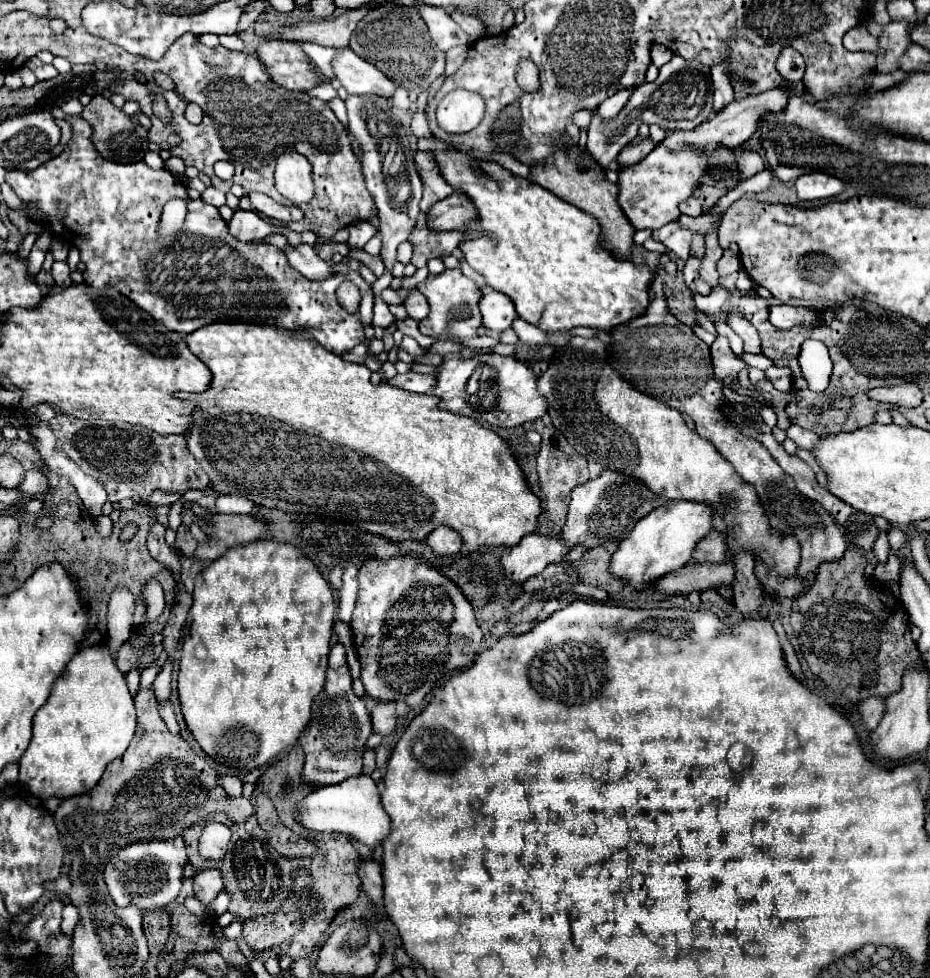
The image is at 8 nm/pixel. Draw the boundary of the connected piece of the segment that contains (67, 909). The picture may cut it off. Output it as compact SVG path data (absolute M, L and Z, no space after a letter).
M72 904L65 905L63 914L61 929L63 933L70 936L74 930L75 924L79 921L79 910Z

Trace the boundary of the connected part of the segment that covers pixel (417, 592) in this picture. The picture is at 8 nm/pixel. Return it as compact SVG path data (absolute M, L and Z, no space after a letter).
M399 556L391 560L371 558L359 568L359 594L351 620L353 644L361 662L361 682L367 696L375 700L405 702L419 708L427 692L447 672L473 664L481 646L481 628L475 620L473 606L465 594L433 564L417 556Z

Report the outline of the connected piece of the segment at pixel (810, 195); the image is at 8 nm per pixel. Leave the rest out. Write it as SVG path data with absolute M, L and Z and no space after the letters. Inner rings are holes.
M811 172L811 174L803 174L795 182L795 188L799 200L823 200L841 194L843 182L825 172Z

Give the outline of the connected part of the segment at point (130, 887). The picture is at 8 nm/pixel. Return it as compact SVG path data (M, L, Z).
M183 838L171 840L151 840L151 842L135 842L123 848L107 866L105 866L105 882L109 886L111 898L119 906L139 906L141 910L157 910L167 906L179 896L183 866L187 862L187 852Z

